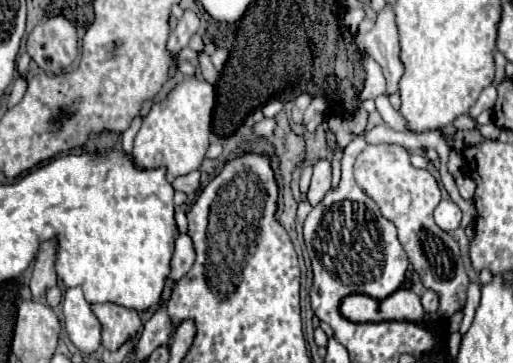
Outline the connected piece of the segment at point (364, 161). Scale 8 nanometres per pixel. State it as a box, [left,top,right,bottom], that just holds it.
[355,144,469,318]

